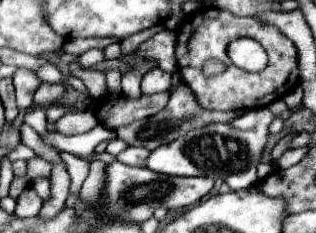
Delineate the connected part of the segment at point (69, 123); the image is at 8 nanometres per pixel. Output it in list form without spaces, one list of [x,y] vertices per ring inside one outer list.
[[[82,110],[82,112],[70,112],[64,114],[58,122],[56,122],[56,132],[72,136],[72,134],[84,134],[88,130],[92,130],[94,126],[98,126],[98,118],[94,116],[92,110]]]

